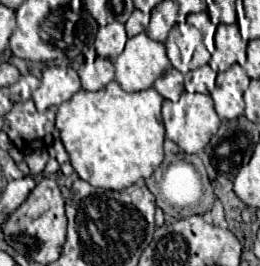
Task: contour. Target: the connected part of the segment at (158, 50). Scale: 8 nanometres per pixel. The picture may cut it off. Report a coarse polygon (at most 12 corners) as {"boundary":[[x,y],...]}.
{"boundary":[[128,38],[114,60],[126,92],[146,90],[170,66],[162,42]]}

